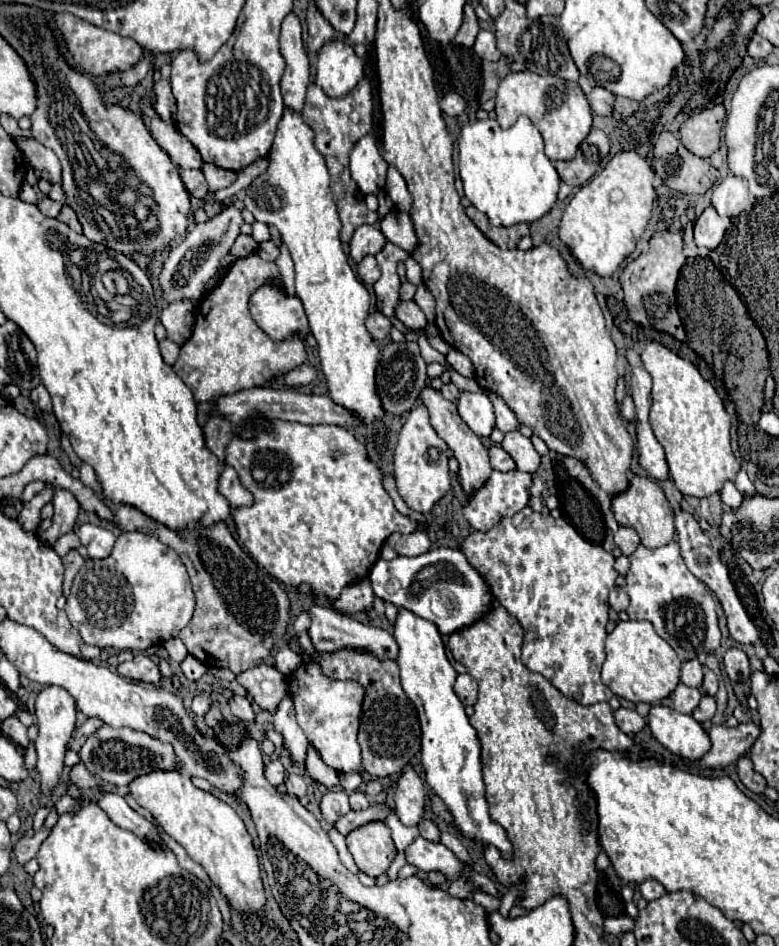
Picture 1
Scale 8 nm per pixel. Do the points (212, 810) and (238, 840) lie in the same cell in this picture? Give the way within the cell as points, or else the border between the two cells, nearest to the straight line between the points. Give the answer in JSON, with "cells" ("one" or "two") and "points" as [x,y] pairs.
{"cells":"one","points":[[227,825]]}

